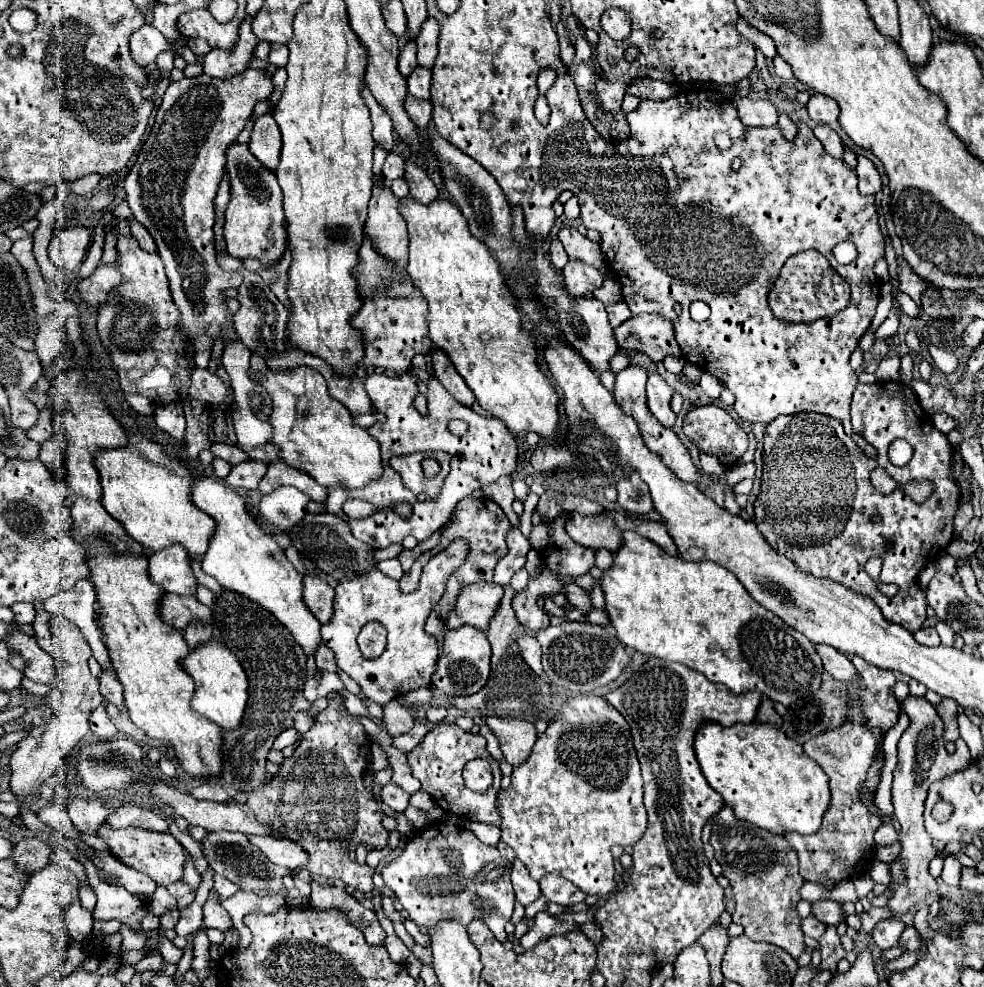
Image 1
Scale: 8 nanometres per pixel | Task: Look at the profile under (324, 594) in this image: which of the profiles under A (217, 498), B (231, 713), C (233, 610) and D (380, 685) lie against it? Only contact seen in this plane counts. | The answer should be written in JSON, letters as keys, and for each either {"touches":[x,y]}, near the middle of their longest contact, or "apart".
{"A":{"touches":[305,605]},"B":"apart","C":"apart","D":{"touches":[332,608]}}

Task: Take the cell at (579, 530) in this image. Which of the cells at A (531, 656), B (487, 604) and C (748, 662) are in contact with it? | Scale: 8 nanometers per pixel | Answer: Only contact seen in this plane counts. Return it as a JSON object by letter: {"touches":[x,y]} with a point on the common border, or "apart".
{"A":"apart","B":"apart","C":{"touches":[623,539]}}

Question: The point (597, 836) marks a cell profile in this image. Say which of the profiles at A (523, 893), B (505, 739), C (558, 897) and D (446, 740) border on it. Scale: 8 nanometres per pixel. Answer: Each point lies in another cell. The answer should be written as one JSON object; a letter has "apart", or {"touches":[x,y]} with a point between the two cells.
{"A":{"touches":[527,868]},"B":{"touches":[529,752]},"C":{"touches":[566,879]},"D":{"touches":[496,807]}}

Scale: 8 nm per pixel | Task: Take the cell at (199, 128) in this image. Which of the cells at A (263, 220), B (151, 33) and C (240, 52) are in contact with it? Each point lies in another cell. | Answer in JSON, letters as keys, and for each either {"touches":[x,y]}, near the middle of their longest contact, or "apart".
{"A":{"touches":[225,157]},"B":"apart","C":{"touches":[224,77]}}

